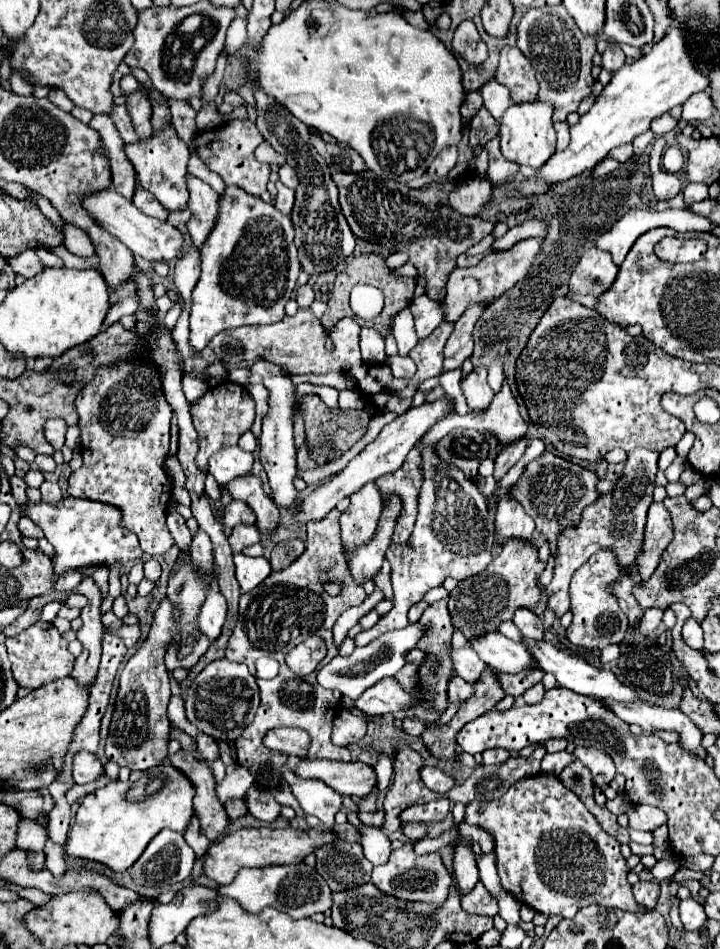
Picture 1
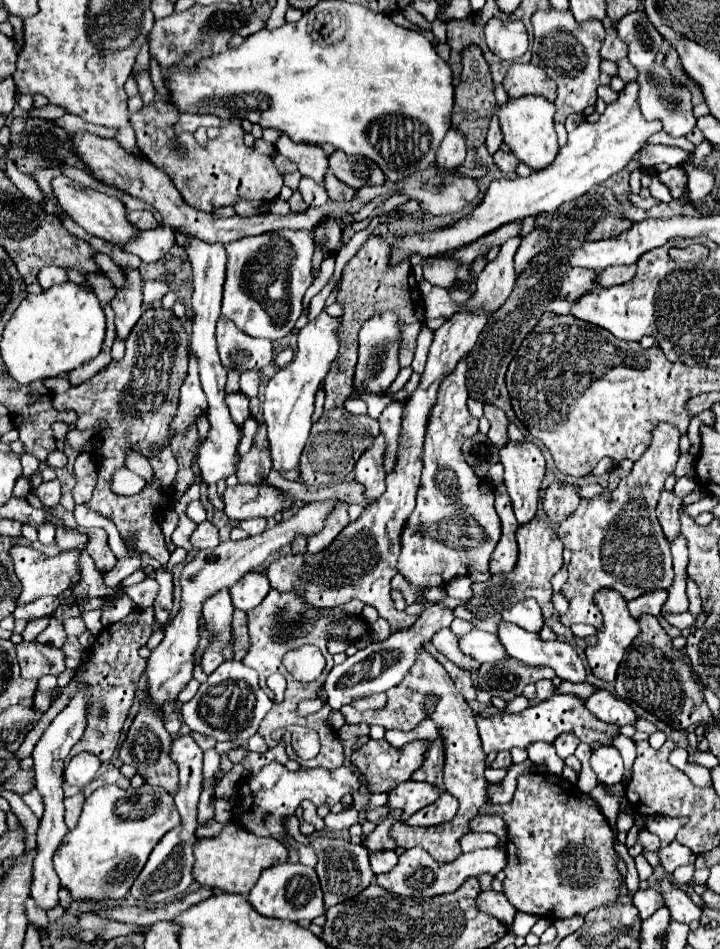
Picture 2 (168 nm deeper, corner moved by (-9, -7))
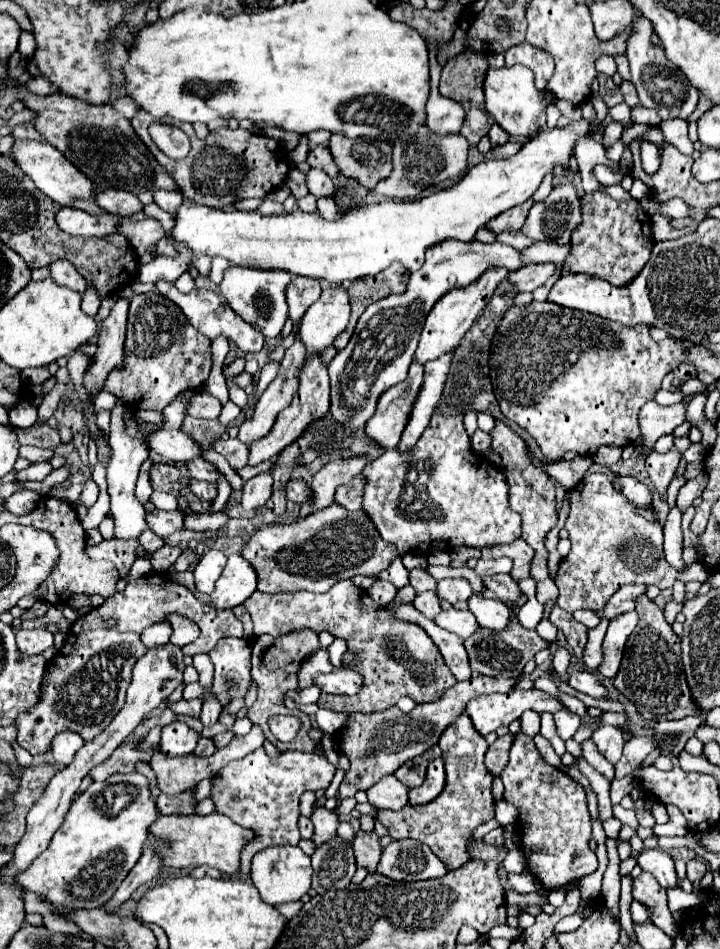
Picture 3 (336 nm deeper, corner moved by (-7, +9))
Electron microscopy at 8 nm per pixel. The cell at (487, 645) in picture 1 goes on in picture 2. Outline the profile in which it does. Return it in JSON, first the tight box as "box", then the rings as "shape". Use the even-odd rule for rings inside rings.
{"box":[460,628,510,664],"shape":[[[474,628],[472,632],[468,632],[464,638],[460,638],[460,650],[468,656],[472,656],[476,662],[480,664],[494,664],[498,660],[506,660],[510,658],[506,654],[506,650],[502,648],[502,644],[498,644],[498,636],[478,630]]]}

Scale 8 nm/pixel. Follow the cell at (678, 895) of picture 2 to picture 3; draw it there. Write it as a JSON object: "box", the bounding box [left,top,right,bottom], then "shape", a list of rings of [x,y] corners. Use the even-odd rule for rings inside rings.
{"box":[636,850,676,888],"shape":[[[642,850],[636,856],[636,864],[644,870],[650,872],[662,888],[670,888],[676,886],[676,868],[674,868],[674,860],[662,852],[662,850]]]}

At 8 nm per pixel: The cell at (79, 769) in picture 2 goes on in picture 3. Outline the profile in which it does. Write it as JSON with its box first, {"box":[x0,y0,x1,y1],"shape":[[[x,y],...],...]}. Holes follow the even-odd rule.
{"box":[52,732,84,766],"shape":[[[60,732],[52,738],[52,756],[58,764],[66,766],[72,762],[74,754],[84,746],[84,740],[76,732]]]}

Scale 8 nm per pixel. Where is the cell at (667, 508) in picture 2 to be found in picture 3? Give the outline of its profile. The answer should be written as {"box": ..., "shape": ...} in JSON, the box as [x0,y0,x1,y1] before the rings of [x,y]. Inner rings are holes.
{"box":[646,448,680,494],"shape":[[[670,448],[668,452],[660,454],[660,452],[652,452],[646,460],[646,470],[650,474],[650,480],[652,480],[652,486],[656,492],[660,494],[666,494],[666,488],[678,468],[678,462],[680,462],[680,452],[676,448]]]}

